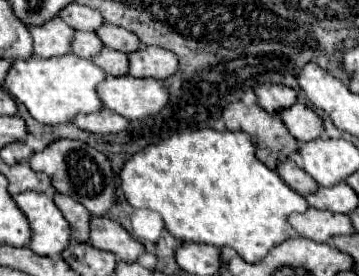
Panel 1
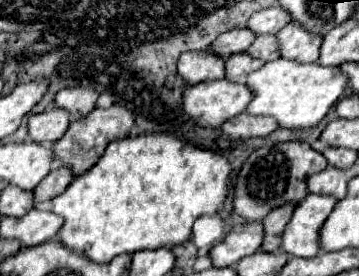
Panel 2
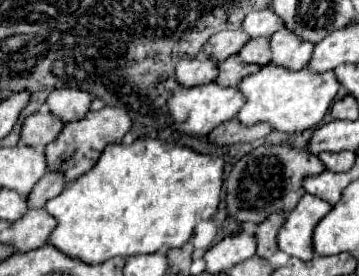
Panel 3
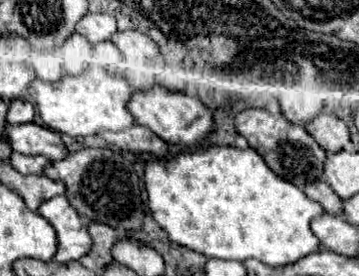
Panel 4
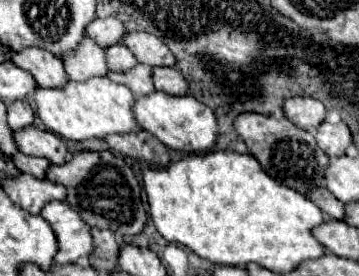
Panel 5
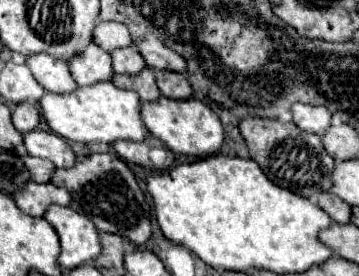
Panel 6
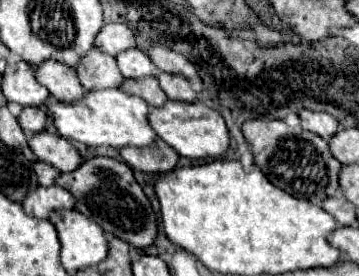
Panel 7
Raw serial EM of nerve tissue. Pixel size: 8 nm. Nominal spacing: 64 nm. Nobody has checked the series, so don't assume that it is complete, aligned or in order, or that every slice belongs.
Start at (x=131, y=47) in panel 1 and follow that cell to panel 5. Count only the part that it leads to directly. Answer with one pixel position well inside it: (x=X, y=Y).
(x=149, y=50)

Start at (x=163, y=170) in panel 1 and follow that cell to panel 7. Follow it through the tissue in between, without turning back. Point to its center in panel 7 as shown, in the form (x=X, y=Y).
(x=238, y=224)

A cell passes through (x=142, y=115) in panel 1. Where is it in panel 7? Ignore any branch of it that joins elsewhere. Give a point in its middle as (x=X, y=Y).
(x=196, y=132)

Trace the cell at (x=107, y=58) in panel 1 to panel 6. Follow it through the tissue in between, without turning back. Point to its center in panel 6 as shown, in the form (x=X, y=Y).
(x=144, y=85)

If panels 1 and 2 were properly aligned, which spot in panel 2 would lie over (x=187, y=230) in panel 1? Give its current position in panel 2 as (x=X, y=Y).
(x=171, y=230)

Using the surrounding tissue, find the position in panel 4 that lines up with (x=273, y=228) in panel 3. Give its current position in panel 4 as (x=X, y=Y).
(x=89, y=228)

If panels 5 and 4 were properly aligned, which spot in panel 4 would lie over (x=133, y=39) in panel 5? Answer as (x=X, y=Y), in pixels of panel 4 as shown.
(x=129, y=39)

